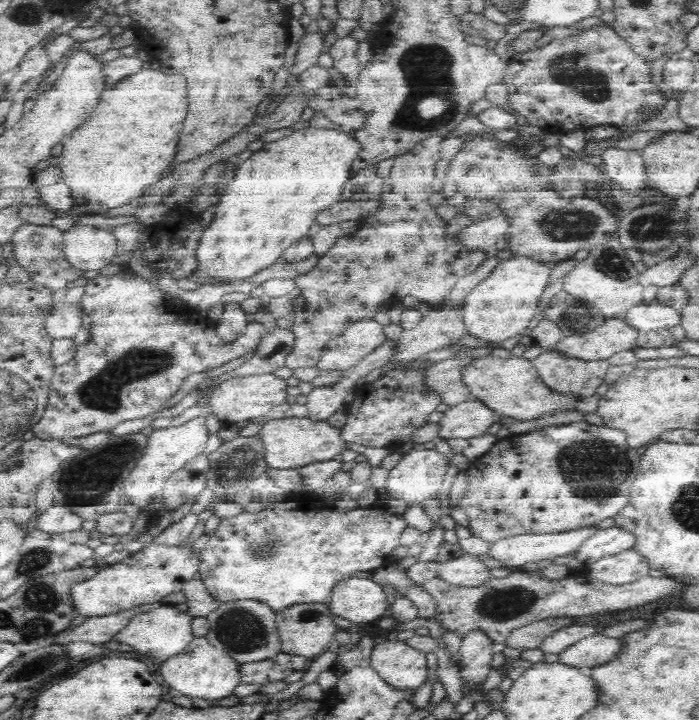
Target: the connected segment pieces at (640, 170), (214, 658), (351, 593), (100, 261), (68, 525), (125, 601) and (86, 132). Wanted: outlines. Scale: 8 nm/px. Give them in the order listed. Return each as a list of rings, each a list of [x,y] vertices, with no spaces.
[[[608,148],[597,155],[597,161],[603,164],[610,175],[616,177],[619,186],[630,190],[640,190],[646,176],[645,162],[640,151]]]
[[[194,636],[180,654],[167,657],[158,664],[165,682],[186,696],[198,696],[204,702],[229,696],[240,685],[237,663],[227,652],[216,648],[205,636]]]
[[[356,576],[336,582],[326,605],[330,613],[358,624],[377,622],[389,606],[379,583]]]
[[[72,225],[62,232],[62,251],[74,269],[100,270],[115,256],[116,239],[111,231],[90,225]]]
[[[54,504],[36,516],[32,526],[47,533],[61,534],[80,530],[82,518],[62,504]]]
[[[190,544],[186,548],[177,548],[177,546],[148,546],[139,552],[133,554],[129,560],[122,563],[114,563],[113,565],[103,565],[88,580],[81,580],[70,586],[70,599],[72,599],[72,607],[74,614],[86,617],[101,617],[131,610],[146,603],[159,602],[166,595],[173,591],[182,591],[182,584],[186,580],[197,575],[199,570],[198,554],[192,552]]]
[[[142,68],[113,88],[105,89],[88,120],[61,141],[64,148],[59,156],[59,167],[65,183],[72,189],[73,197],[78,200],[78,206],[68,214],[107,214],[109,209],[129,205],[130,200],[142,196],[150,184],[164,177],[164,172],[174,165],[178,156],[178,140],[182,136],[182,122],[188,104],[185,79],[182,76],[166,76],[156,70]]]

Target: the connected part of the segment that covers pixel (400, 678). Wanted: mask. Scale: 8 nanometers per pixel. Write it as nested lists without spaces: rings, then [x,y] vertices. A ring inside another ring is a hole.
[[[400,640],[374,645],[371,665],[380,679],[398,691],[414,692],[428,680],[425,652]]]

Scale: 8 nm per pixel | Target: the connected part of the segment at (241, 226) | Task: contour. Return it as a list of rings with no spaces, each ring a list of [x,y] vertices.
[[[309,127],[266,143],[248,159],[239,161],[234,177],[228,184],[227,196],[214,209],[214,219],[200,241],[197,250],[199,275],[225,276],[235,282],[252,276],[258,268],[266,268],[278,261],[286,248],[299,243],[308,235],[308,230],[316,224],[321,211],[341,201],[340,194],[350,178],[352,165],[363,149],[354,131]]]

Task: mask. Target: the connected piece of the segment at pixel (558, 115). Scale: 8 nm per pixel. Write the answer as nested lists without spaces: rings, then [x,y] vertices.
[[[604,24],[593,26],[576,36],[556,39],[541,47],[535,47],[521,55],[506,57],[503,84],[508,88],[509,110],[521,114],[530,125],[541,127],[544,132],[560,135],[568,132],[585,132],[601,125],[623,126],[638,123],[643,107],[665,106],[665,98],[659,95],[652,82],[651,66],[640,59],[613,28]]]

